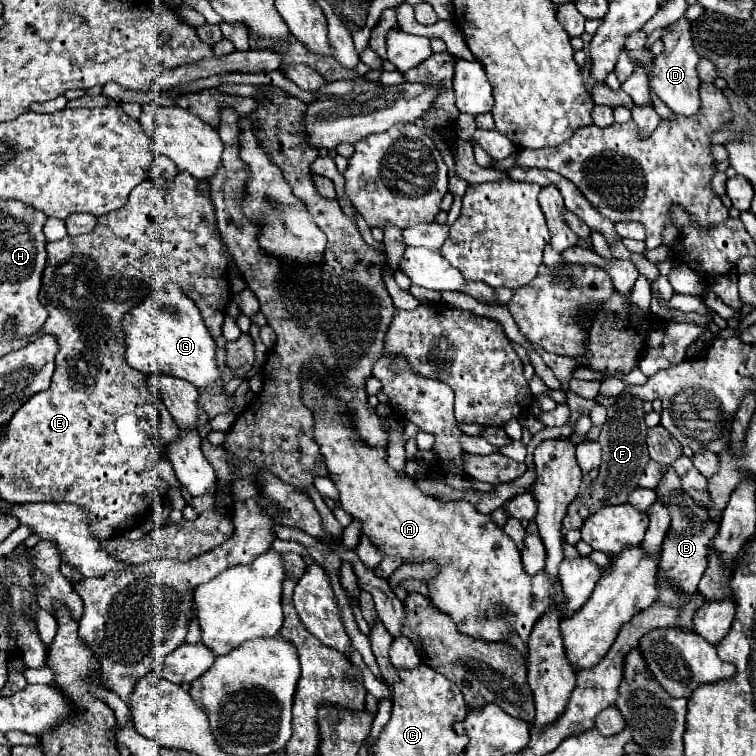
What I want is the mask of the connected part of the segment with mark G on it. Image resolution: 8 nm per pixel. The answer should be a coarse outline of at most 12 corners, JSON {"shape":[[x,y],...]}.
{"shape":[[178,284],[122,320],[126,362],[220,386],[216,344]]}

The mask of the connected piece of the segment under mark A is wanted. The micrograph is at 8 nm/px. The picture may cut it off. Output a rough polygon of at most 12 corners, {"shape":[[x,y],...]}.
{"shape":[[312,378],[302,400],[342,508],[460,632],[528,640],[562,586],[466,500],[424,496]]}

